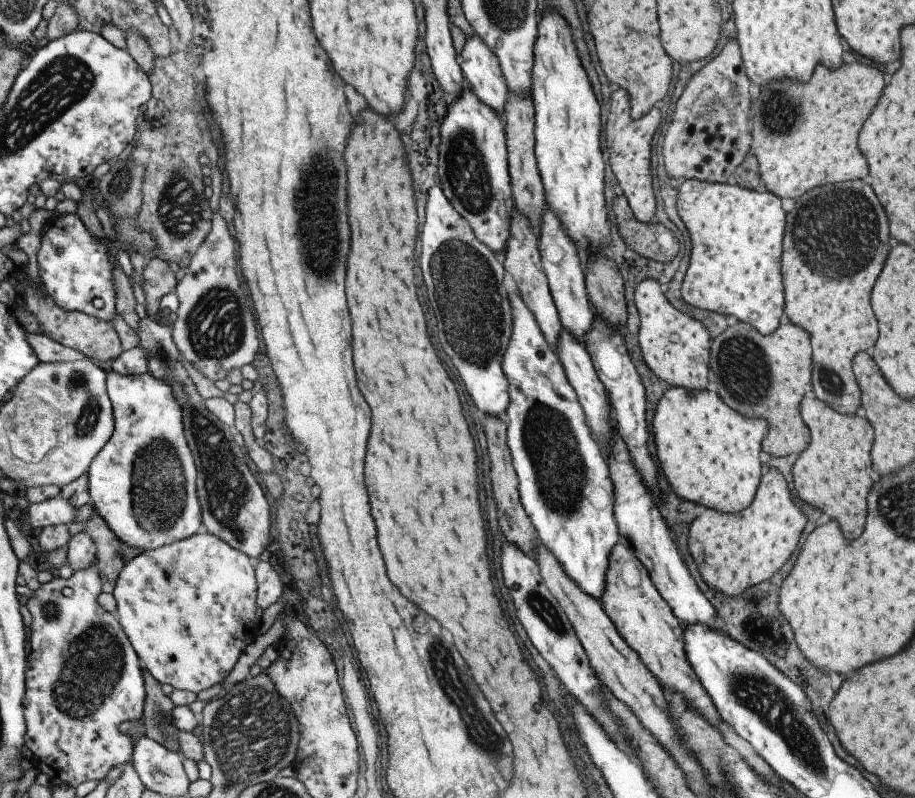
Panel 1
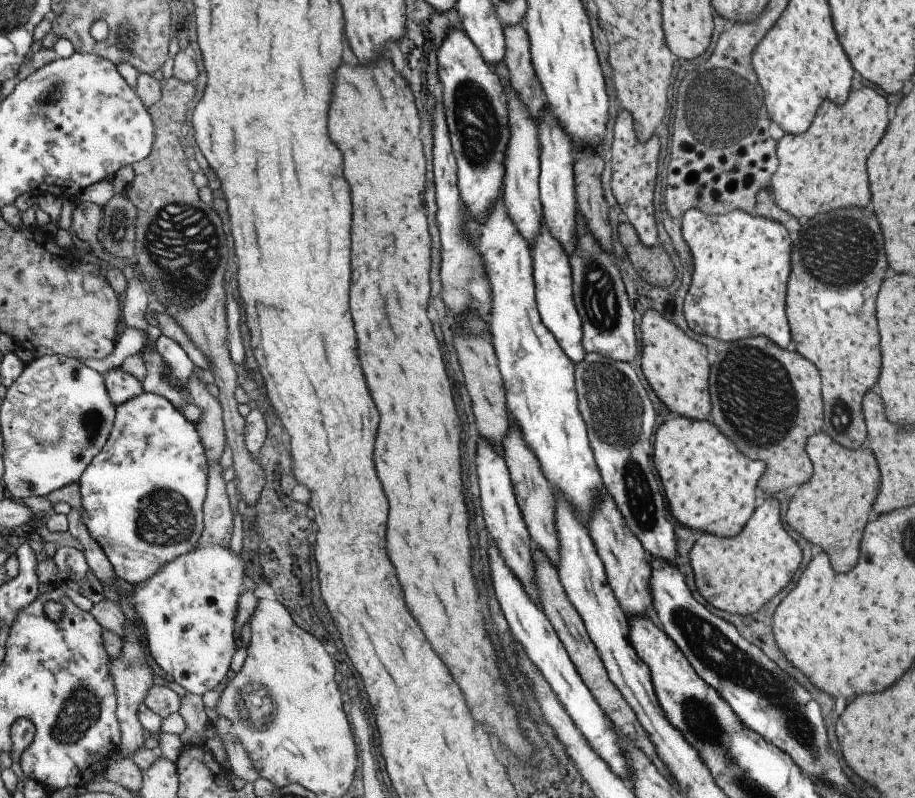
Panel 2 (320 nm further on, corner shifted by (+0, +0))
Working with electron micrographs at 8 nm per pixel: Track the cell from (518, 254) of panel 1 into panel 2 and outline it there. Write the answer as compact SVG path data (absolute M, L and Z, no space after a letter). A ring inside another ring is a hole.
M504 62L497 64L493 69L495 75L501 80L505 94L507 94L507 120L509 120L509 140L505 150L504 176L502 179L501 202L505 208L505 214L515 224L517 232L523 236L523 240L533 246L533 238L537 238L537 232L541 228L541 206L538 194L539 177L539 142L537 140L538 126L529 118L529 112L525 104L517 98L517 94L507 84L507 68Z

